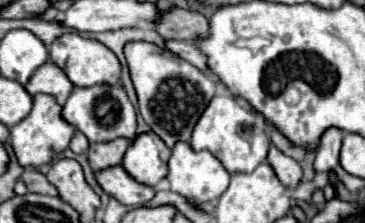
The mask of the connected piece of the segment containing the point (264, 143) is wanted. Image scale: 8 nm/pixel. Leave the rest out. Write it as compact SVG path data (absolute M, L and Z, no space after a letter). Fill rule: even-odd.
M221 92L213 96L209 106L201 114L199 122L193 128L189 144L193 150L209 150L225 166L225 170L229 170L229 174L235 174L253 172L261 162L265 162L271 142L263 118L257 116L257 112L253 112L251 108L243 106L235 96Z

